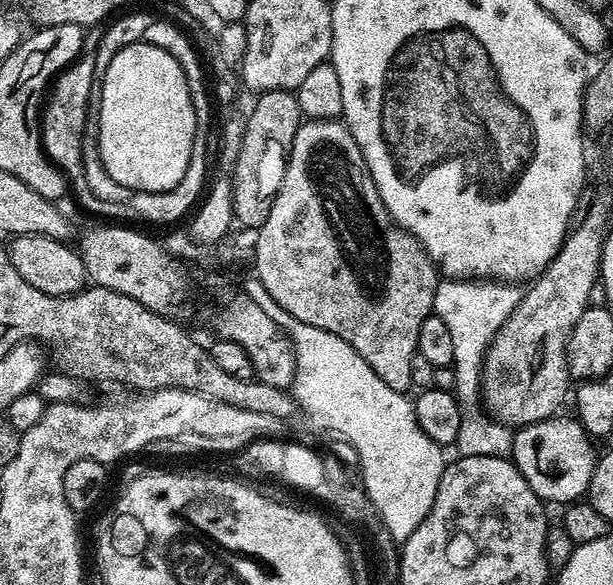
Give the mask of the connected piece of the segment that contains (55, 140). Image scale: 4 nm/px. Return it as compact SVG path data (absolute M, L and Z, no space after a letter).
M84 53L72 64L65 67L54 80L50 91L50 98L42 111L42 142L44 154L51 159L52 164L64 174L67 179L71 194L76 194L76 199L84 207L110 217L118 216L118 207L102 204L94 193L90 193L90 185L86 185L86 177L82 169L82 137L86 125L86 113L90 110L91 101L94 99L94 61L95 54Z

